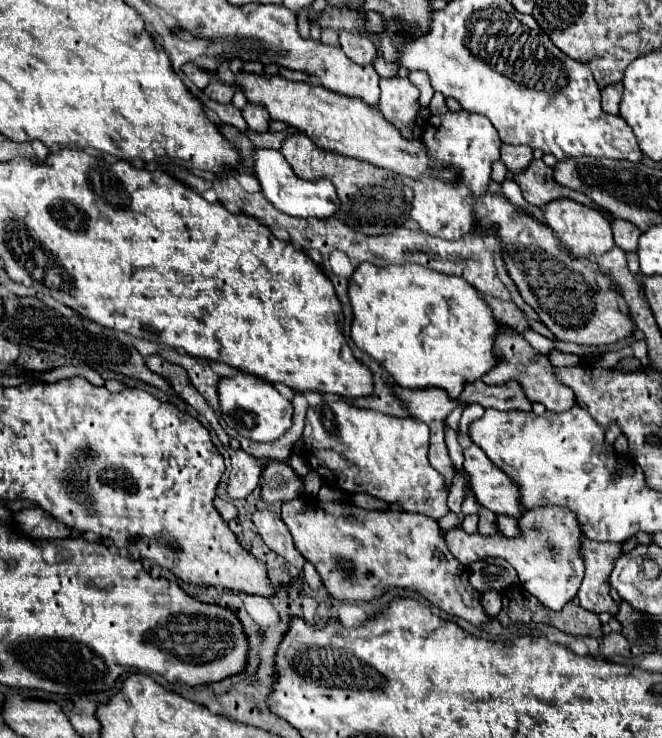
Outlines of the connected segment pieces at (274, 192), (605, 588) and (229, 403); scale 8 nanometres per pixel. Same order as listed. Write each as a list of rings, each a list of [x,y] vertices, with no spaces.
[[[259,149],[255,153],[255,173],[261,183],[263,195],[287,215],[293,217],[319,217],[327,219],[339,211],[339,197],[329,179],[317,179],[317,181],[305,181],[297,179],[291,165],[285,161],[285,157],[279,151],[273,149]]]
[[[583,535],[581,554],[585,561],[585,581],[582,581],[579,589],[579,601],[593,613],[609,611],[615,615],[619,605],[609,597],[609,575],[621,555],[621,544],[587,539],[587,552],[584,552],[584,539],[586,537]]]
[[[237,373],[233,377],[221,377],[217,383],[217,395],[219,395],[221,419],[241,437],[253,441],[273,441],[291,427],[291,417],[293,417],[291,401],[281,397],[281,393],[263,379],[245,373]]]

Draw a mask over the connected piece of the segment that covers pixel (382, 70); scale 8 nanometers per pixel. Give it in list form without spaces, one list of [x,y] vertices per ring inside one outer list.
[[[377,47],[377,57],[373,59],[373,67],[379,73],[379,77],[395,77],[397,71],[399,71],[399,63],[397,61],[387,61],[379,47]]]

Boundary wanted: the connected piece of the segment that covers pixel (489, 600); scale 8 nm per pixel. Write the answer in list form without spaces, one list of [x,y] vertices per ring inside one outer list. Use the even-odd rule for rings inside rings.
[[[499,591],[483,593],[483,607],[489,617],[495,617],[501,611],[501,593]]]

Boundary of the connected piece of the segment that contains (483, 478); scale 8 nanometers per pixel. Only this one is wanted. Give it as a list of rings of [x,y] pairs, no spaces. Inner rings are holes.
[[[469,445],[465,451],[465,471],[471,475],[471,489],[477,501],[495,515],[511,515],[519,519],[523,509],[519,507],[519,487],[505,471],[495,467],[485,451],[477,445]]]

